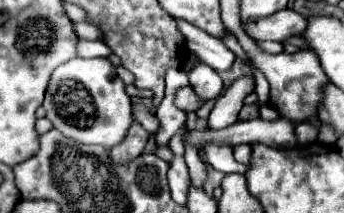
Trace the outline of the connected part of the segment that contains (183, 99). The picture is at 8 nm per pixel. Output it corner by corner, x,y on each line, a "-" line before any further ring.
187,85
187,87
177,89
177,93
175,93
175,105
179,109
183,109
183,111
197,111
203,105
203,101
199,101
195,97
195,91

